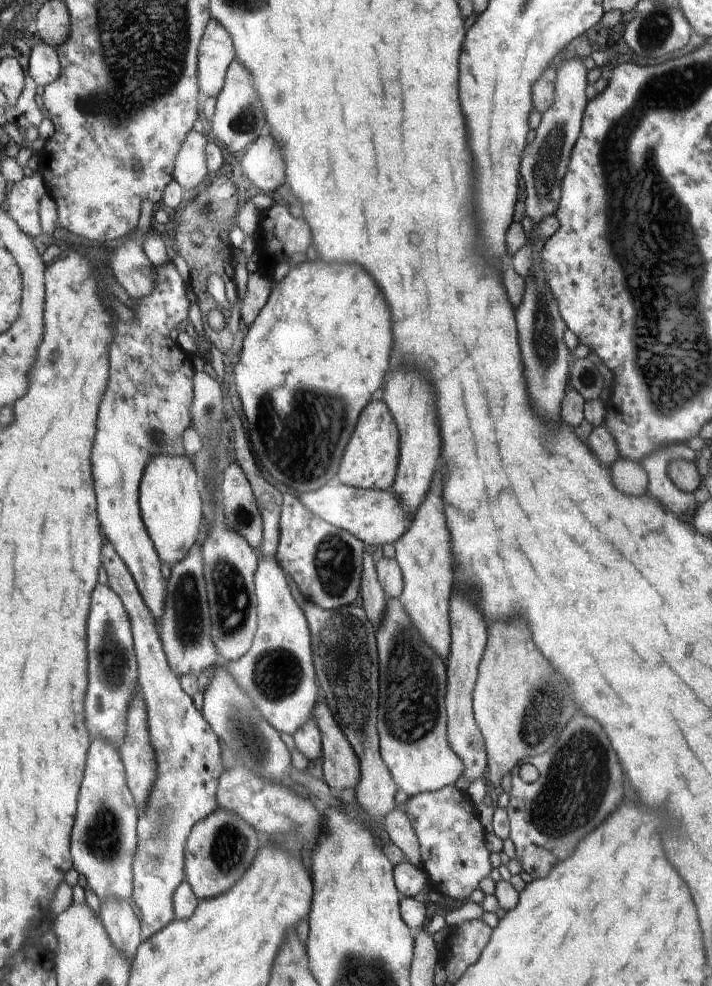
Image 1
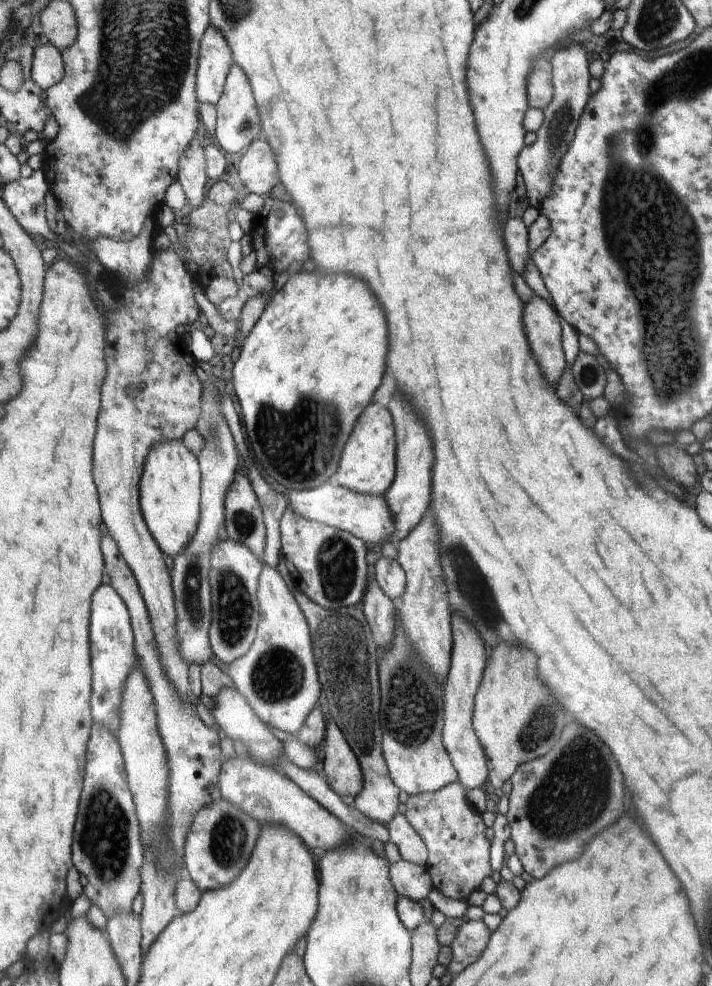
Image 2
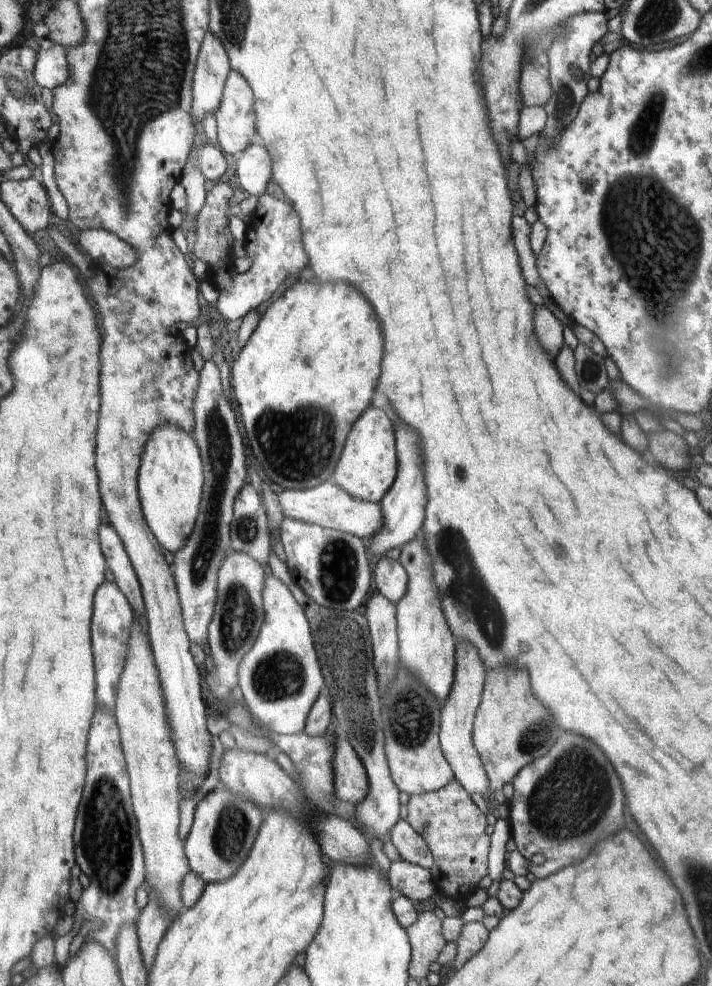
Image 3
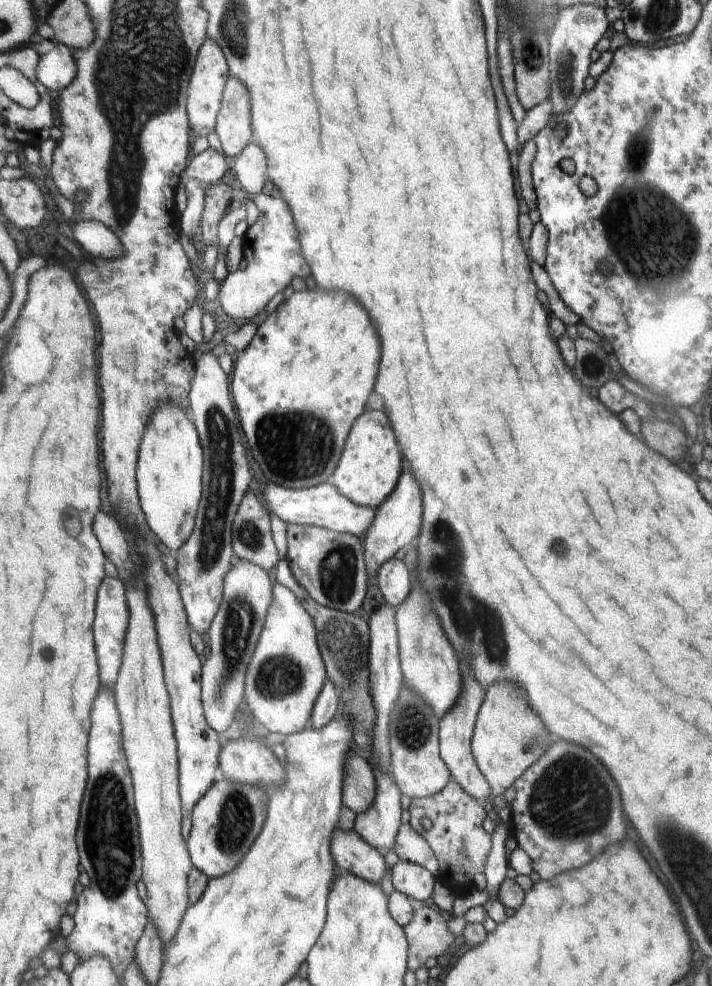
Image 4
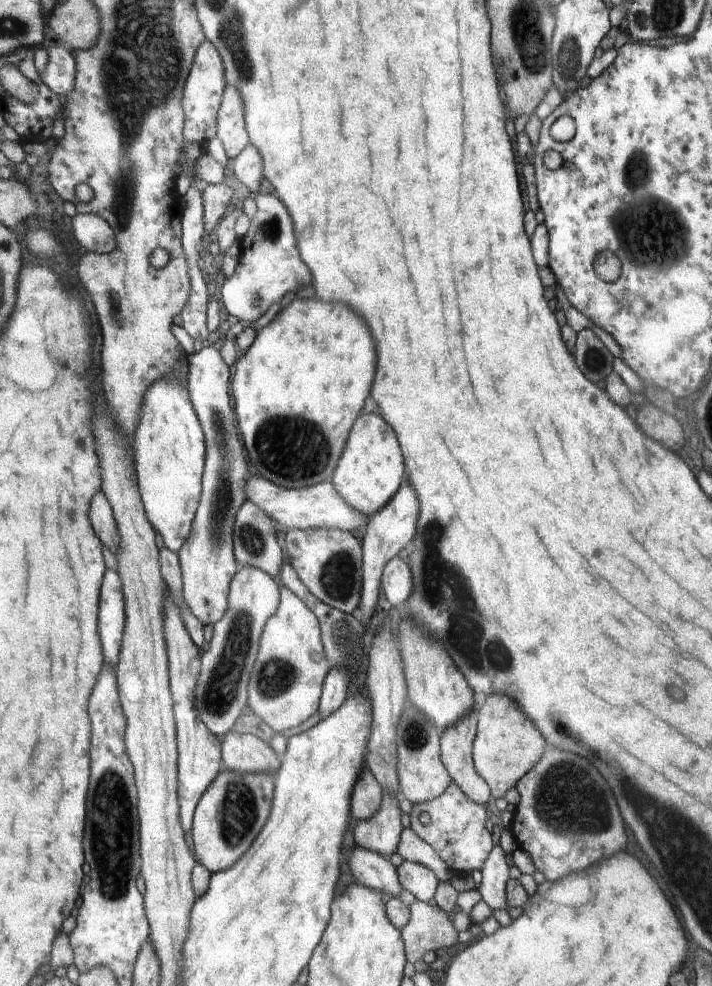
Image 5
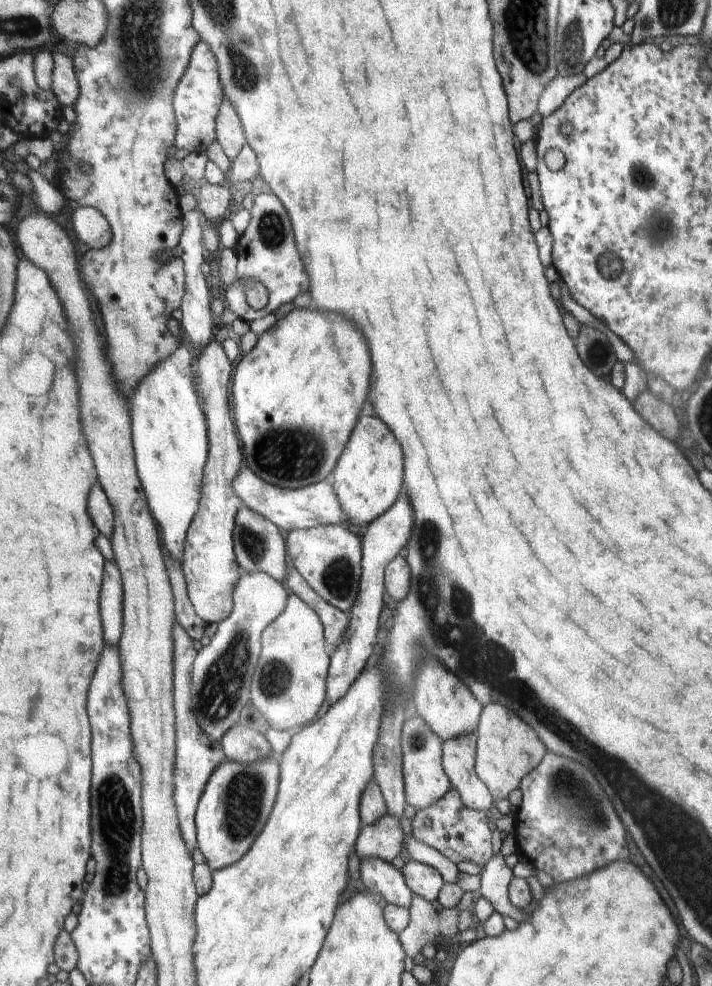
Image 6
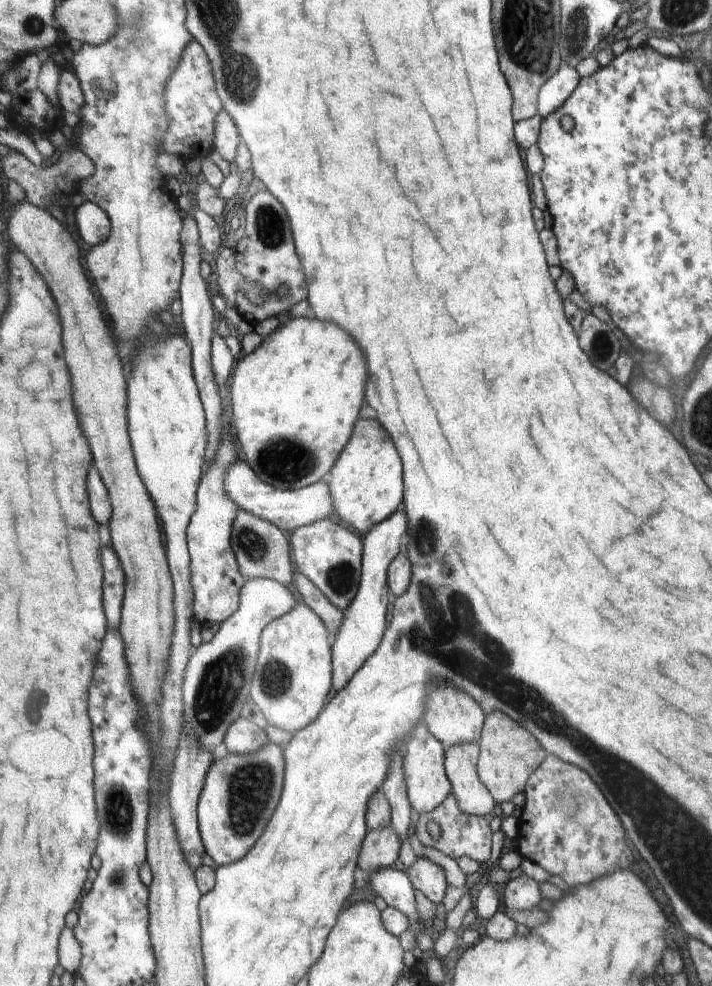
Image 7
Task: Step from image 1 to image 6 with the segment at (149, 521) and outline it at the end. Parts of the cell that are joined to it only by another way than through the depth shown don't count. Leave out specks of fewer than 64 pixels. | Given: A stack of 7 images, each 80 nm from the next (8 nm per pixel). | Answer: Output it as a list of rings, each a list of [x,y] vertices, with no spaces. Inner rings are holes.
[[[181,346],[165,363],[151,372],[139,386],[130,405],[133,414],[133,437],[137,452],[137,465],[141,474],[141,482],[148,494],[154,518],[161,528],[164,544],[173,559],[183,564],[185,550],[189,544],[189,530],[201,509],[201,500],[205,486],[205,468],[209,464],[211,440],[209,422],[197,389],[194,357],[192,352]]]

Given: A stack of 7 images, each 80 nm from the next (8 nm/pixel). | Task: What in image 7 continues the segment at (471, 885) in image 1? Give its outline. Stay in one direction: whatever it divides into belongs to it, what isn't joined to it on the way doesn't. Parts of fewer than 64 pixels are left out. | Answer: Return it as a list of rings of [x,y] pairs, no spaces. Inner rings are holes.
[[[449,794],[436,809],[429,813],[422,813],[414,825],[418,840],[426,848],[435,848],[454,860],[458,860],[460,857],[468,857],[478,862],[478,864],[484,864],[490,858],[490,836],[492,836],[490,826],[486,824],[482,815],[471,815],[463,811],[455,794]],[[430,820],[440,826],[440,836],[438,838],[433,838],[428,833],[428,822]]]

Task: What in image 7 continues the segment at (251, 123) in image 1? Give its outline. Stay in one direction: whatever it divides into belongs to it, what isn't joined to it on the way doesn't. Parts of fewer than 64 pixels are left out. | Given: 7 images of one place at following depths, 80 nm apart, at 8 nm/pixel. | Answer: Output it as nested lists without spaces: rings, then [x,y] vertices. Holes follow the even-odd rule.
[[[224,109],[217,118],[216,150],[220,152],[222,158],[234,164],[242,141],[243,136],[238,123],[230,111]]]

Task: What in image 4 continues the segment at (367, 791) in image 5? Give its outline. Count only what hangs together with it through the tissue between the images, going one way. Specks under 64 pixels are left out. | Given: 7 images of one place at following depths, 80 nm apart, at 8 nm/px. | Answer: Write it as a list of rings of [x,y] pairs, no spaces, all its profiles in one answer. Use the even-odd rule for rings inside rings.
[[[358,750],[350,752],[344,784],[345,805],[356,814],[364,813],[372,806],[376,790],[377,780],[370,762]]]

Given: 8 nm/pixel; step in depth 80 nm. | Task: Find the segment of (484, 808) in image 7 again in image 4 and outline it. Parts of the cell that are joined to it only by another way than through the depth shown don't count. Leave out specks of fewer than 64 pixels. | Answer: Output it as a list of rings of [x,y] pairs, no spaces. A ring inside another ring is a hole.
[[[472,673],[466,675],[466,698],[462,698],[462,706],[458,706],[458,710],[454,710],[454,714],[450,714],[450,718],[442,717],[440,730],[441,755],[446,766],[450,766],[450,770],[454,770],[452,780],[461,783],[462,790],[479,801],[490,794],[490,785],[482,774],[472,749],[473,730],[479,708],[484,702],[485,689]]]

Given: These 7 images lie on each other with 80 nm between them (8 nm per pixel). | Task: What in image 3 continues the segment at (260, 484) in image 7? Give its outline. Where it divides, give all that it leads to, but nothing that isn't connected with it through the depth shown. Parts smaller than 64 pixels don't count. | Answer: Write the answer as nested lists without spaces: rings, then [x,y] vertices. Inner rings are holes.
[[[333,481],[322,482],[320,486],[309,489],[284,489],[277,494],[277,497],[285,517],[336,529],[361,539],[374,537],[385,526],[380,503],[356,498]]]

